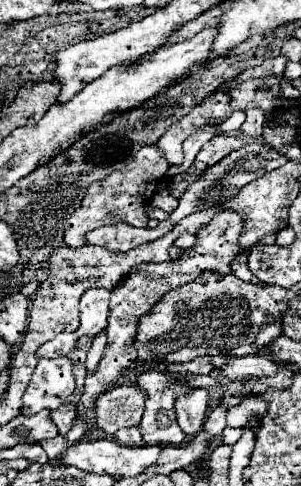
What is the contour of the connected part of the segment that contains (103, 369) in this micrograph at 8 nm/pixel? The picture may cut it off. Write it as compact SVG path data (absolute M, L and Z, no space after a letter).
M221 211L217 217L209 223L209 227L201 229L197 235L197 243L193 249L183 251L181 259L169 261L169 263L143 263L135 265L135 269L111 291L111 311L109 311L109 325L107 325L107 347L103 353L103 359L99 361L97 369L93 373L87 373L85 377L85 391L77 403L77 421L91 423L89 431L97 431L95 423L95 401L99 393L105 393L107 389L115 387L121 375L135 365L135 349L133 339L137 333L137 321L141 315L145 315L163 293L185 285L187 281L193 281L201 271L219 271L229 273L229 263L235 259L235 255L241 251L237 245L237 237L241 229L241 217L235 211Z

